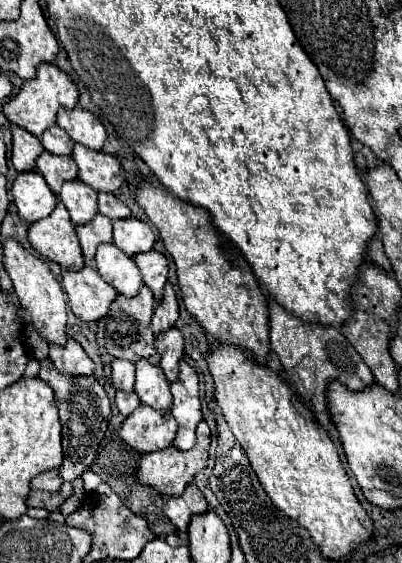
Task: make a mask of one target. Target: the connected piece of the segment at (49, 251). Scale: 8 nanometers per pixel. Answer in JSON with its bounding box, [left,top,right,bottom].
[29,202,85,270]

